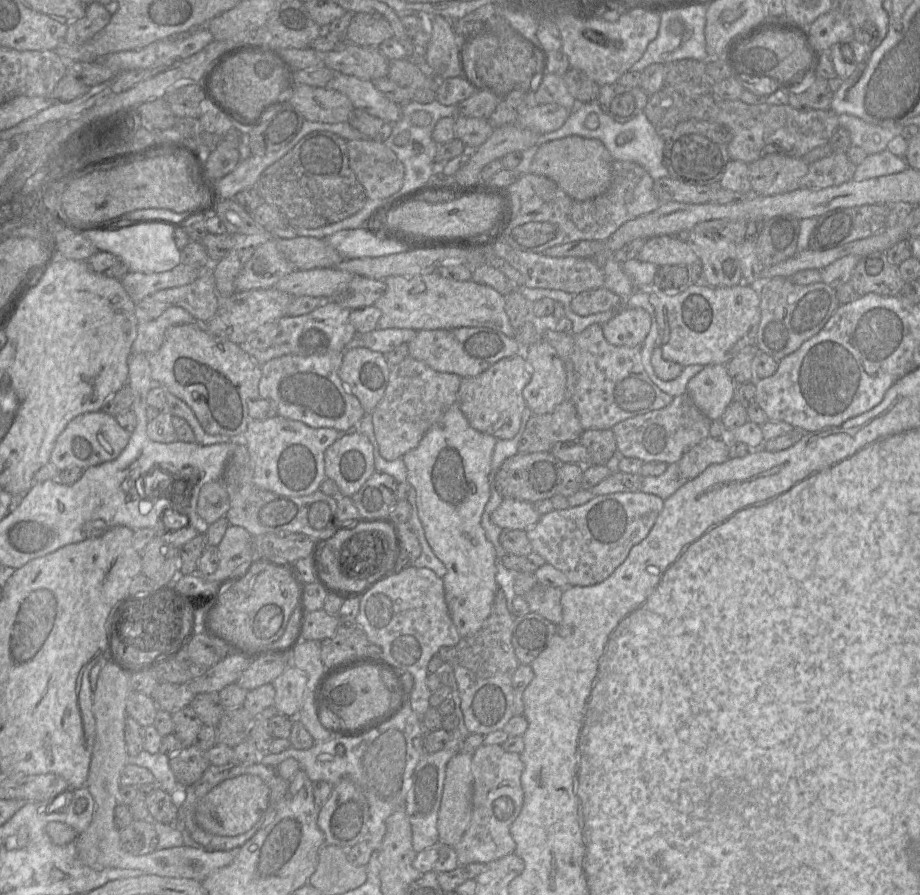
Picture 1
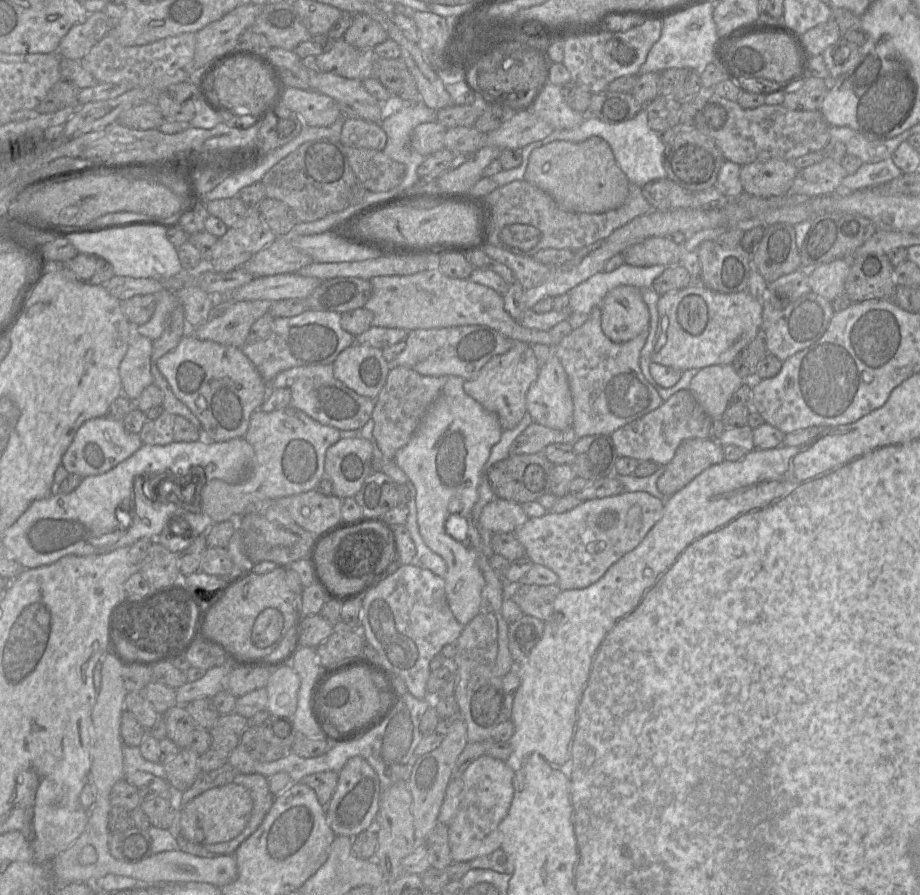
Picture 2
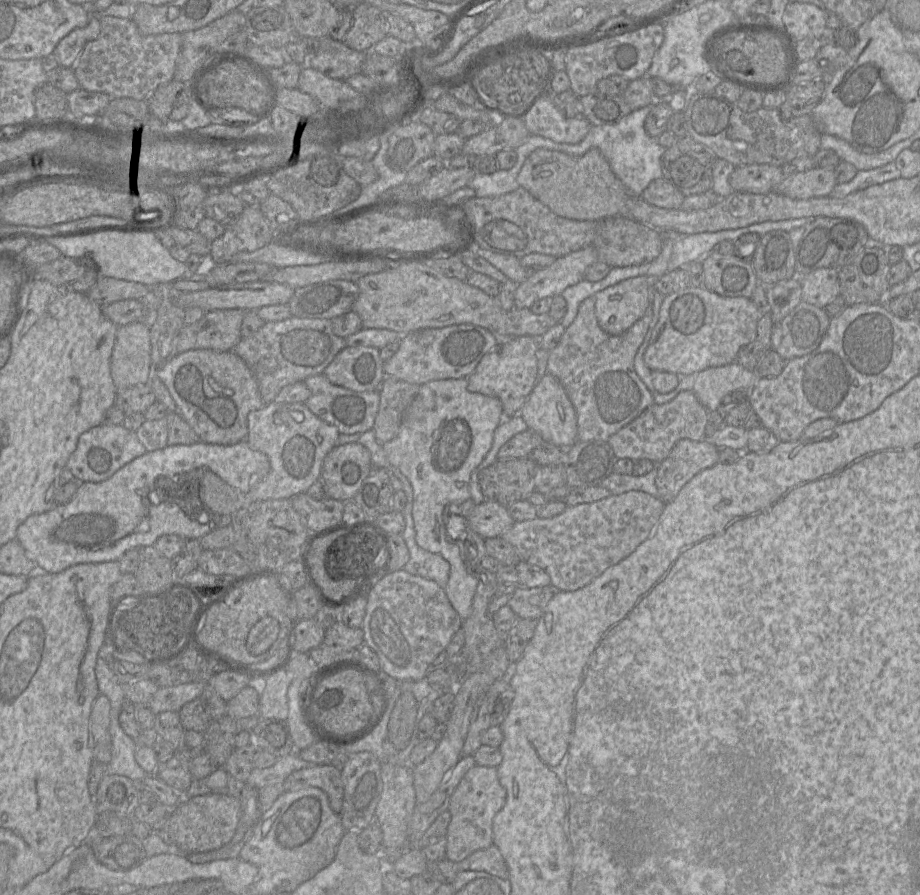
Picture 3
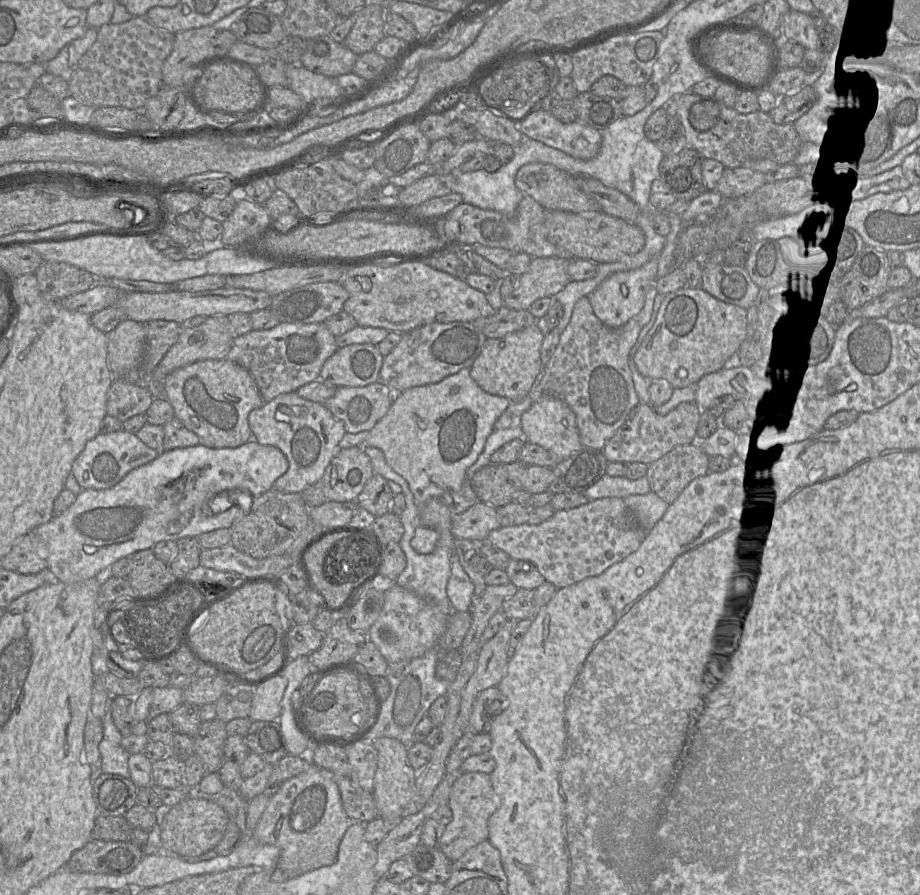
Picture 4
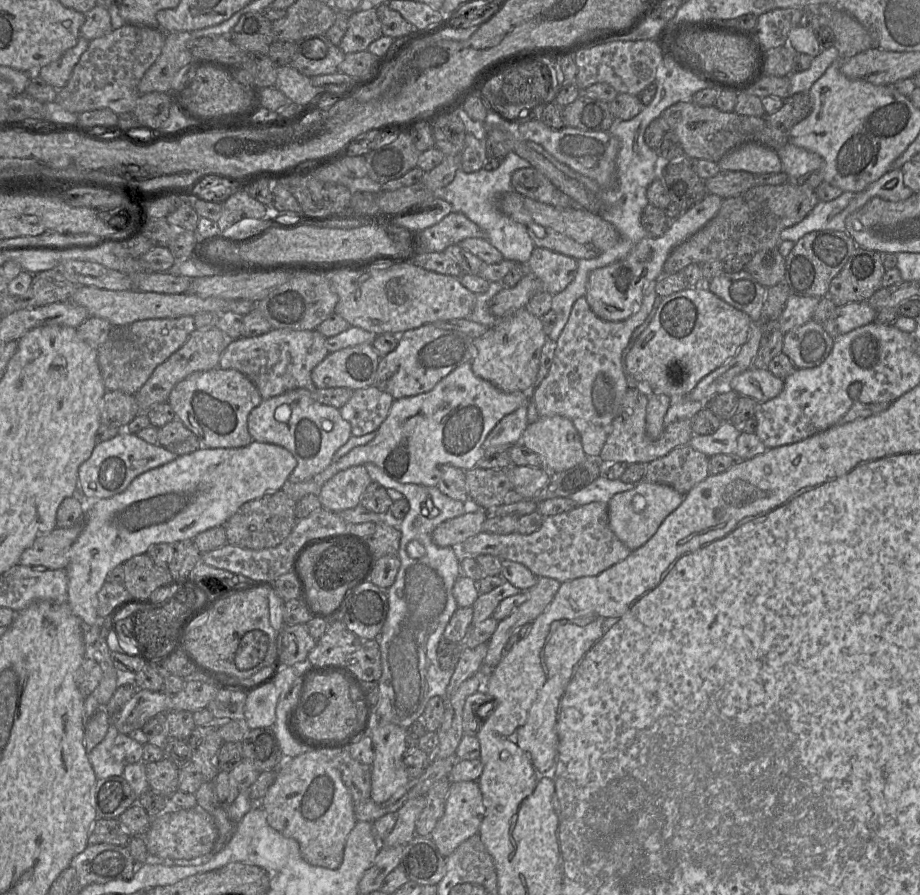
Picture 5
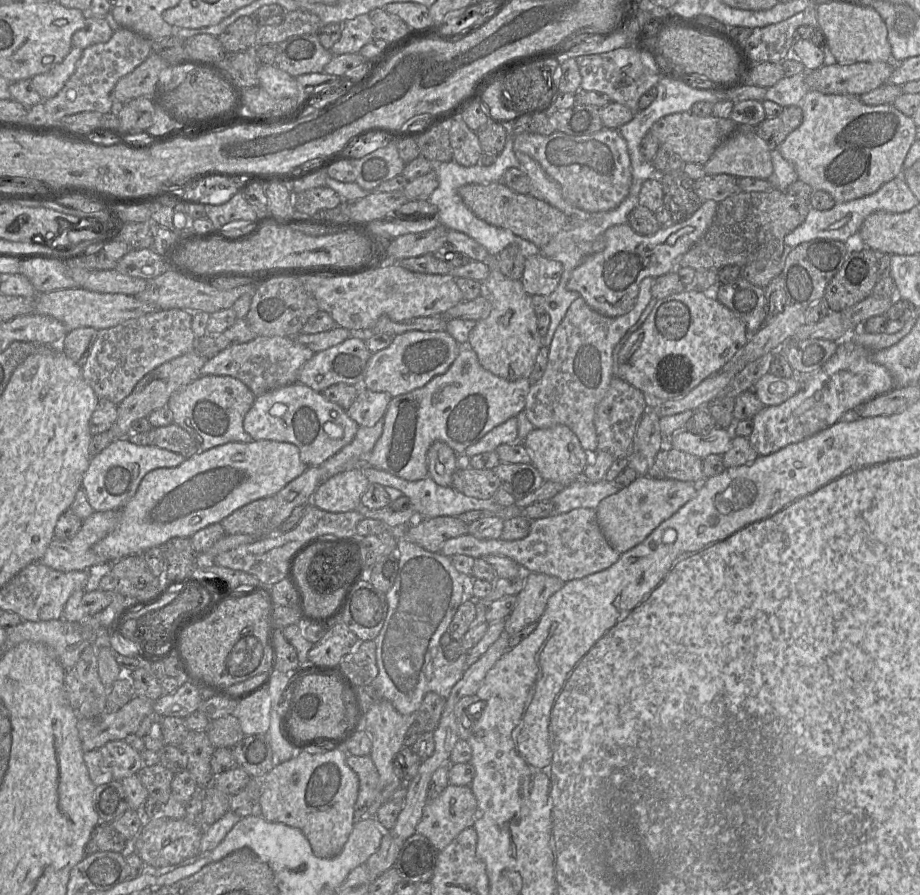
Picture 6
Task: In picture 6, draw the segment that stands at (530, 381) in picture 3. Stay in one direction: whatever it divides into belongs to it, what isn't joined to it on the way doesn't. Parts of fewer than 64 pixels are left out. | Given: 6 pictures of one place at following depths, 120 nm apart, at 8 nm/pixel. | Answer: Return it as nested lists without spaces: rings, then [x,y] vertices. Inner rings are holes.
[[[489,256],[487,261],[489,275],[482,282],[483,294],[492,304],[490,315],[477,321],[475,327],[469,333],[468,346],[475,351],[480,365],[494,375],[508,381],[529,377],[536,357],[543,345],[543,337],[538,333],[538,315],[532,306],[532,298],[525,291],[521,280],[509,279],[502,274],[497,256]]]

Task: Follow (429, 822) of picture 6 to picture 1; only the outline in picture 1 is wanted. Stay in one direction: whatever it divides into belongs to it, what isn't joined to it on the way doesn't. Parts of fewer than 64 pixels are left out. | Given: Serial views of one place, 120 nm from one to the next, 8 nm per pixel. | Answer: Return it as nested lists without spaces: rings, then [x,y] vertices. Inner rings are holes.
[[[499,744],[481,745],[472,758],[472,816],[461,840],[453,847],[458,866],[469,863],[488,864],[515,853],[516,843],[511,826],[518,817],[524,800],[521,775],[524,764],[520,754],[508,752]]]

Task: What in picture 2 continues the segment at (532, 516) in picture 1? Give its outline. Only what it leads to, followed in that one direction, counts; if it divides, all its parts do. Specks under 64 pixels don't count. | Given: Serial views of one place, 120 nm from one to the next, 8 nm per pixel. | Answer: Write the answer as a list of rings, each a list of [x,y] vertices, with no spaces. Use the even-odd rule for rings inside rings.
[[[494,498],[482,509],[479,524],[491,533],[514,532],[528,518],[520,504]]]

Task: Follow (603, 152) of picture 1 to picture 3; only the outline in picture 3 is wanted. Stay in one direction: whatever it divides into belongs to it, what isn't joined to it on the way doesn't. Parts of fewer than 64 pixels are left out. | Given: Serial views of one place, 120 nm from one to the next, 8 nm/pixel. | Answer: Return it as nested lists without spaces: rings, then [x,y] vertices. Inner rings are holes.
[[[538,148],[526,159],[517,183],[558,216],[580,221],[626,216],[627,201],[632,197],[597,148],[591,148],[581,156]]]

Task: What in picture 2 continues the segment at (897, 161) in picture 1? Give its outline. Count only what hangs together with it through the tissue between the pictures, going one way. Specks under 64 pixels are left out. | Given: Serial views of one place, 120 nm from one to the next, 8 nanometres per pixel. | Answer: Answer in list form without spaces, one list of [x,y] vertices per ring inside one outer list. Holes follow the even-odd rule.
[[[892,158],[876,163],[863,163],[854,174],[847,175],[842,180],[838,192],[854,192],[884,186],[902,174],[903,171],[895,165]]]

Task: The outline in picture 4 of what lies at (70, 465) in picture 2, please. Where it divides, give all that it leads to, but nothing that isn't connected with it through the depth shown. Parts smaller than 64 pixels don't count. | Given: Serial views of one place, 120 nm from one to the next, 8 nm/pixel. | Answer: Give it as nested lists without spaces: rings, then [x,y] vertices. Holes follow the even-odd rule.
[[[123,429],[100,433],[87,442],[72,465],[72,474],[82,489],[108,489],[119,483],[131,470],[155,460],[160,452],[145,445],[135,434]]]

